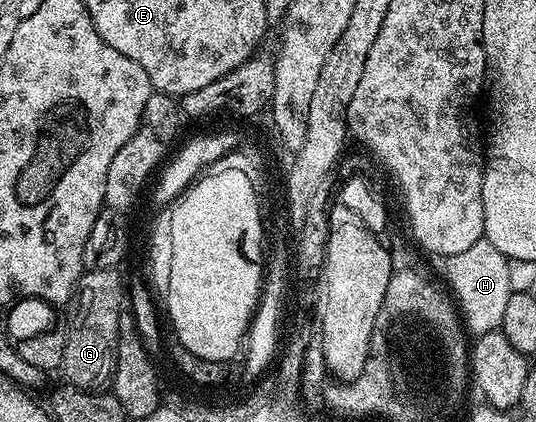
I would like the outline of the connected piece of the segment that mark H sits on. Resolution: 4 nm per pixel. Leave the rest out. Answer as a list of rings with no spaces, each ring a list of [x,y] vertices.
[[[483,237],[463,253],[446,256],[443,263],[466,330],[474,336],[498,330],[504,307],[512,295],[509,287],[509,260],[506,256]]]

